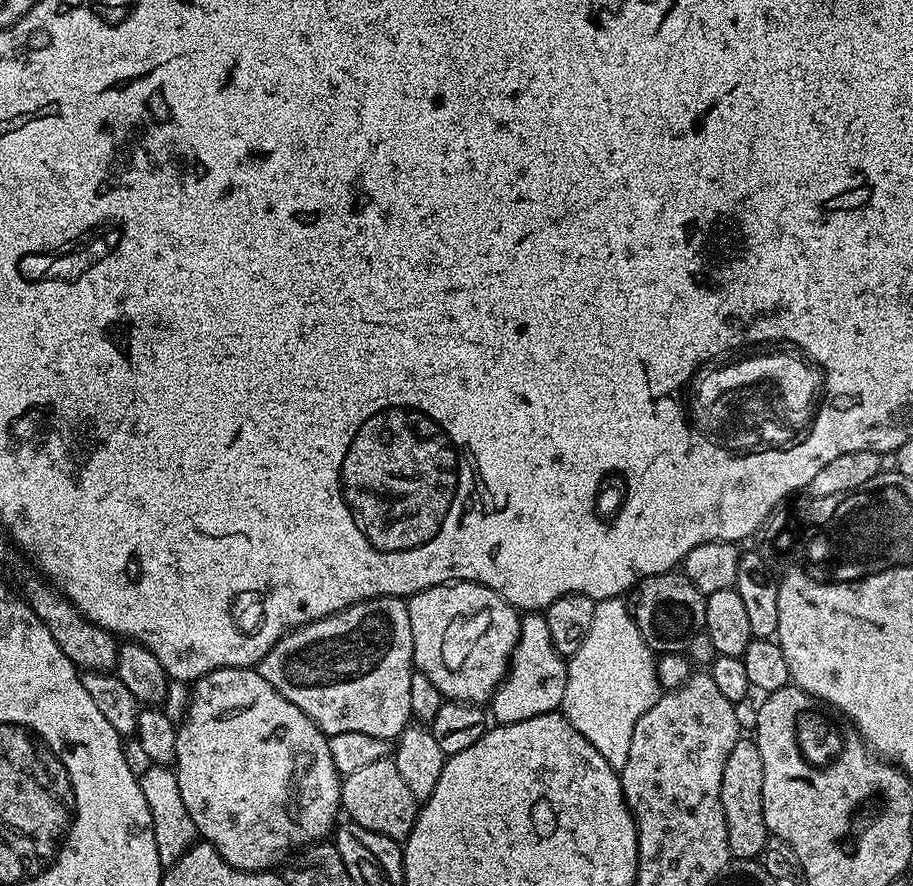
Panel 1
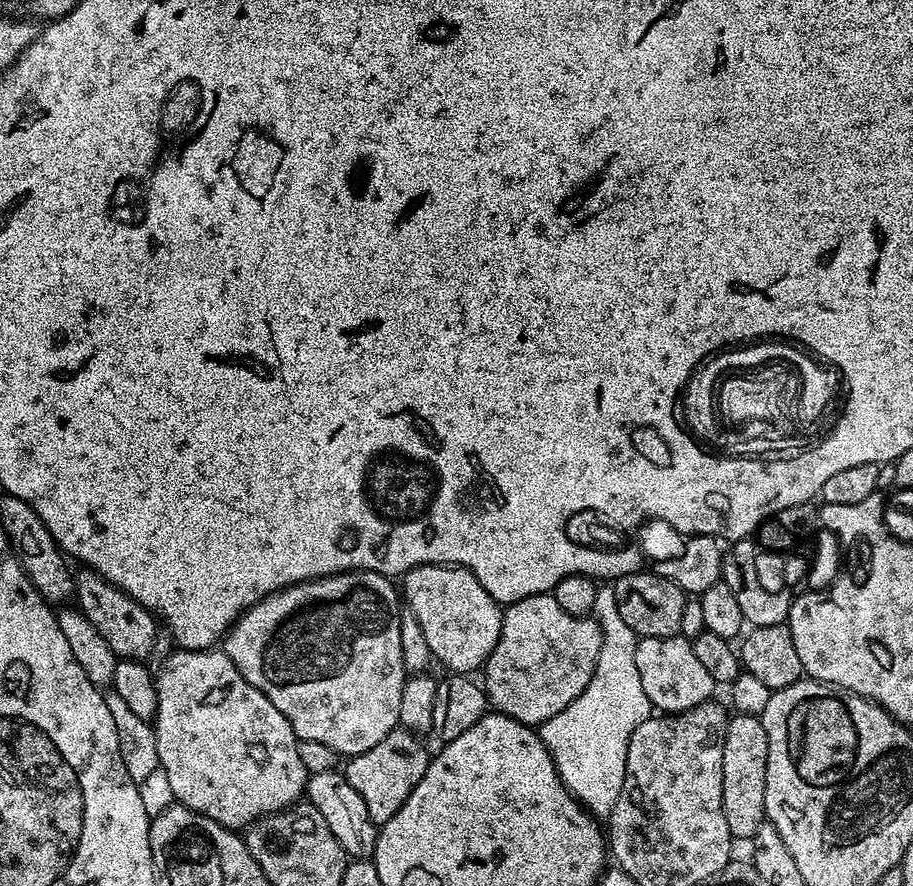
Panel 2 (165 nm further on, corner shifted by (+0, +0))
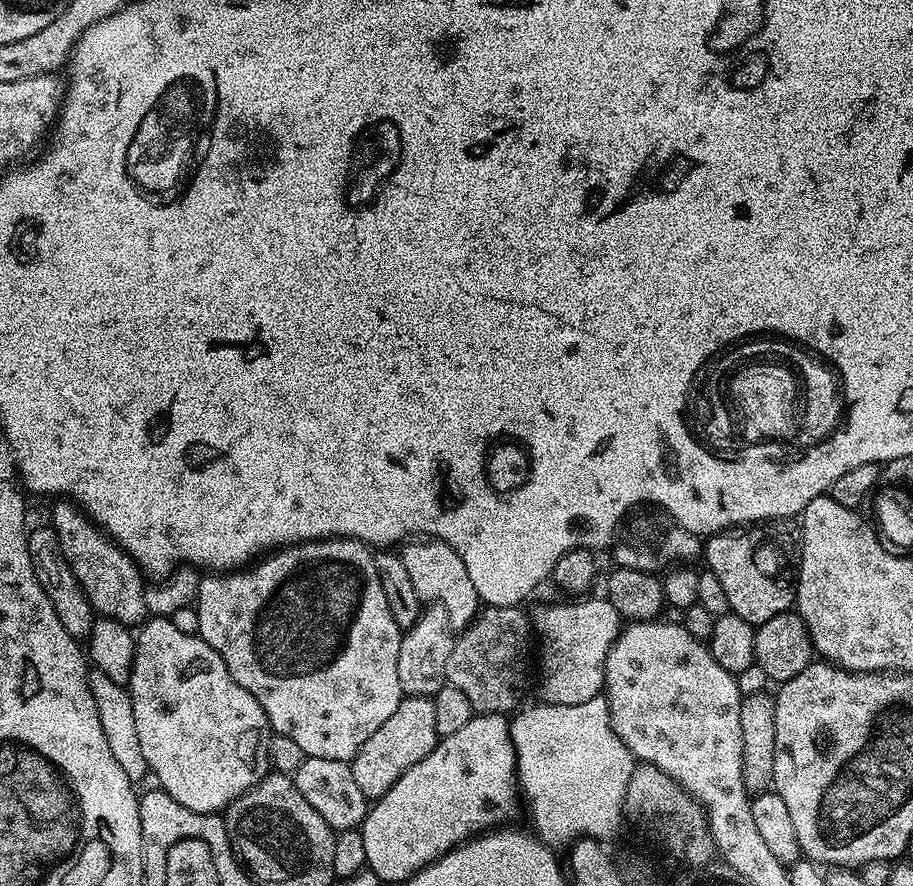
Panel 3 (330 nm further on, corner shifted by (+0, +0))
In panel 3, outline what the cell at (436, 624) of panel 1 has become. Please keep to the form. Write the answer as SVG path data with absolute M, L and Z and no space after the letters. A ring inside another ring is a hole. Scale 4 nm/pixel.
M431 538L417 539L417 544L404 542L398 551L406 571L413 582L414 590L418 590L418 598L422 602L435 602L446 610L448 625L453 630L463 630L476 618L482 608L478 590L474 590L474 582L470 579L470 570L462 558L446 542Z

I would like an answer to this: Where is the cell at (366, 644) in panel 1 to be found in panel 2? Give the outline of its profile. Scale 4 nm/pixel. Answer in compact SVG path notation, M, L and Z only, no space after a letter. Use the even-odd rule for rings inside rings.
M353 570L350 572L337 572L334 576L319 576L317 580L304 580L300 584L292 584L289 588L281 588L278 592L271 592L265 600L259 600L254 606L244 609L243 614L232 623L231 628L228 629L226 635L222 640L222 651L231 658L234 666L242 674L242 678L246 678L246 682L250 682L258 690L262 690L266 694L266 698L270 698L270 702L274 702L274 706L278 706L278 710L286 718L286 722L290 722L290 726L294 730L297 741L309 740L310 742L322 742L322 746L330 746L330 750L334 750L337 757L351 758L362 754L366 750L370 750L370 746L378 746L378 742L382 742L382 738L386 738L386 734L390 734L400 722L400 715L398 714L398 706L402 703L402 686L406 679L404 671L404 663L402 662L402 642L398 635L398 626L400 625L400 609L402 607L401 597L398 595L398 588L396 588L389 577L382 575L381 572L361 572Z

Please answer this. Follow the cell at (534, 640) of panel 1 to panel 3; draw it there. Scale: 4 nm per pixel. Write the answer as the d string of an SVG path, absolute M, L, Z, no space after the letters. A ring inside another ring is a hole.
M590 596L569 601L546 606L532 616L538 640L540 636L546 644L546 674L540 682L539 697L552 705L578 705L603 691L606 658L622 627L622 617L607 598Z

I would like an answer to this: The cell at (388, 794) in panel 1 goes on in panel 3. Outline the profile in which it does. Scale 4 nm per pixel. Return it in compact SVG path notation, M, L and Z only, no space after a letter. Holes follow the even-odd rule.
M405 695L400 701L398 710L366 738L364 745L358 750L358 754L350 762L352 773L354 774L354 783L358 785L358 790L370 802L378 801L414 762L422 762L430 750L438 742L436 727L434 726L434 702L430 696L409 696Z

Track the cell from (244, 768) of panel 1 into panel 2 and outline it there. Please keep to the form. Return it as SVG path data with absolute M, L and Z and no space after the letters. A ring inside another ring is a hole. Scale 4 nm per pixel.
M187 650L173 651L172 655L168 656L165 664L162 666L160 673L155 676L156 690L157 690L157 712L154 719L154 729L157 740L158 758L160 759L160 767L166 770L166 778L170 778L170 790L174 790L176 800L184 804L187 808L192 808L196 812L200 812L206 818L210 818L214 822L218 822L223 828L230 828L233 830L243 830L252 823L253 820L259 820L261 816L270 816L274 812L283 812L285 808L292 807L305 795L308 787L309 772L302 766L302 758L298 758L298 741L294 730L290 726L290 722L286 722L284 715L278 710L278 706L274 706L274 702L270 702L270 698L266 698L266 694L262 690L258 690L250 682L246 682L246 678L242 678L242 674L234 666L234 662L222 650L205 650L203 652L190 652Z

